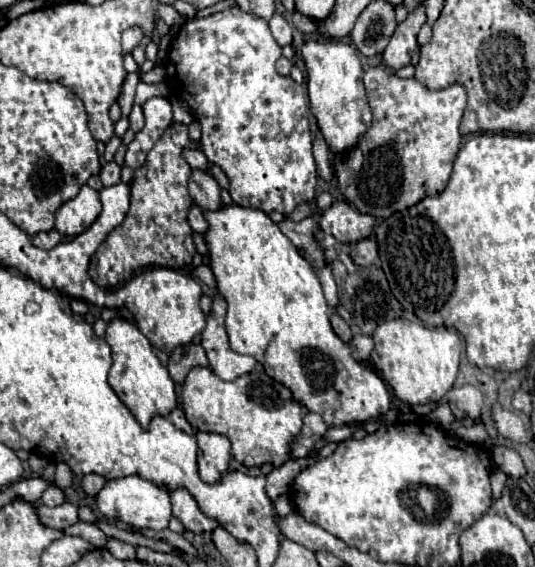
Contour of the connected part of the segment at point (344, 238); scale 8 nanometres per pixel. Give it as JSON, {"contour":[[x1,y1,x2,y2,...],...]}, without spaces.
{"contour":[[334,202,330,210,322,212,320,228,342,244,356,244,374,232,374,218,358,212,348,202]]}

